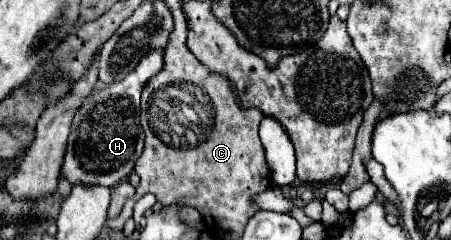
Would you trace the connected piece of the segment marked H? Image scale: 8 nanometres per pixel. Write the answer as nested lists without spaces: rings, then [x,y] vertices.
[[[150,51],[126,79],[96,89],[84,101],[84,105],[74,115],[68,149],[60,171],[60,175],[70,185],[82,183],[112,187],[132,173],[136,159],[144,149],[144,131],[140,125],[140,95],[146,81],[162,71],[162,65],[162,51]]]

